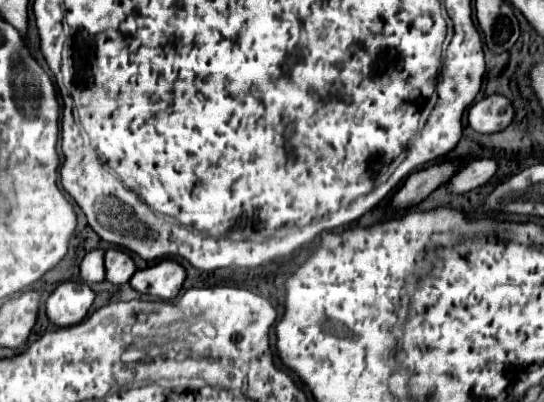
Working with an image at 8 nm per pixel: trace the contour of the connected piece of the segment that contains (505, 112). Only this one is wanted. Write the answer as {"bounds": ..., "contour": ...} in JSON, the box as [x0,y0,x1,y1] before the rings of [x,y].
{"bounds":[468,94,514,134],"contour":[[[494,94],[472,104],[468,110],[468,122],[476,132],[492,134],[510,126],[514,108],[506,96]]]}

